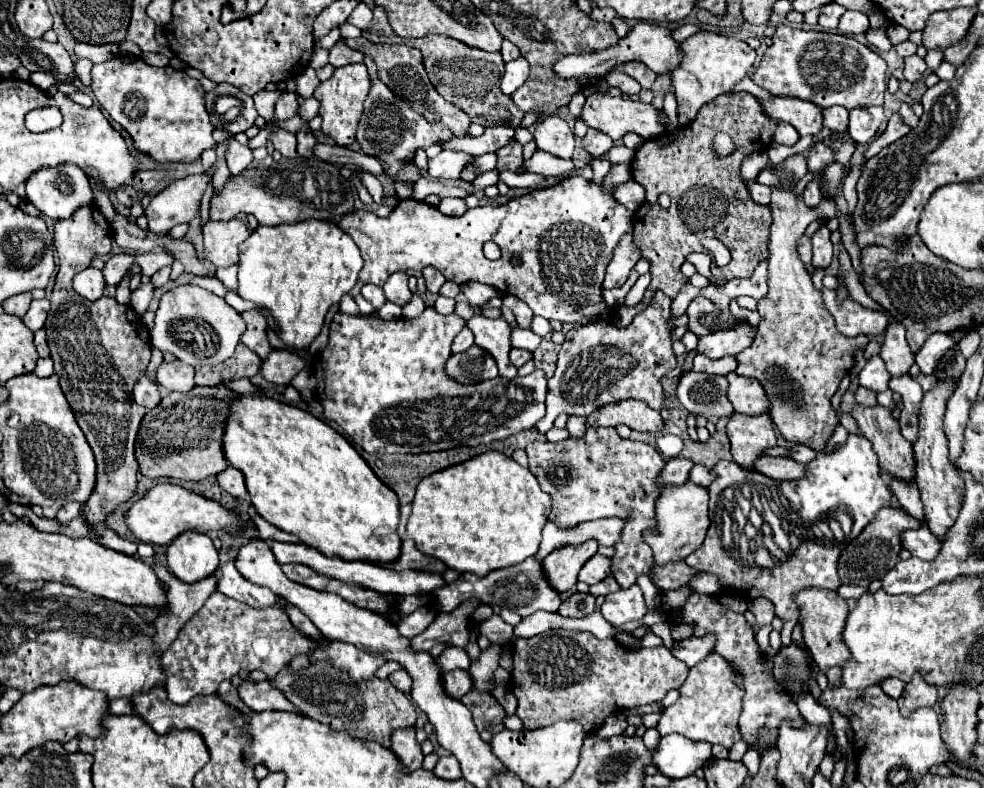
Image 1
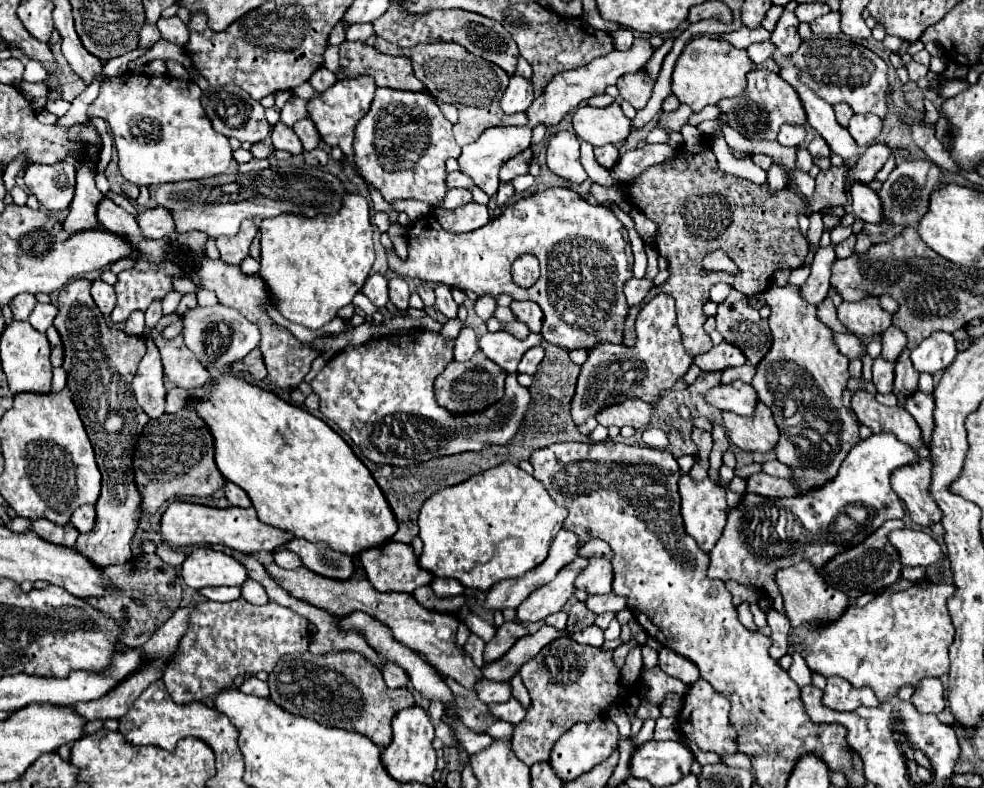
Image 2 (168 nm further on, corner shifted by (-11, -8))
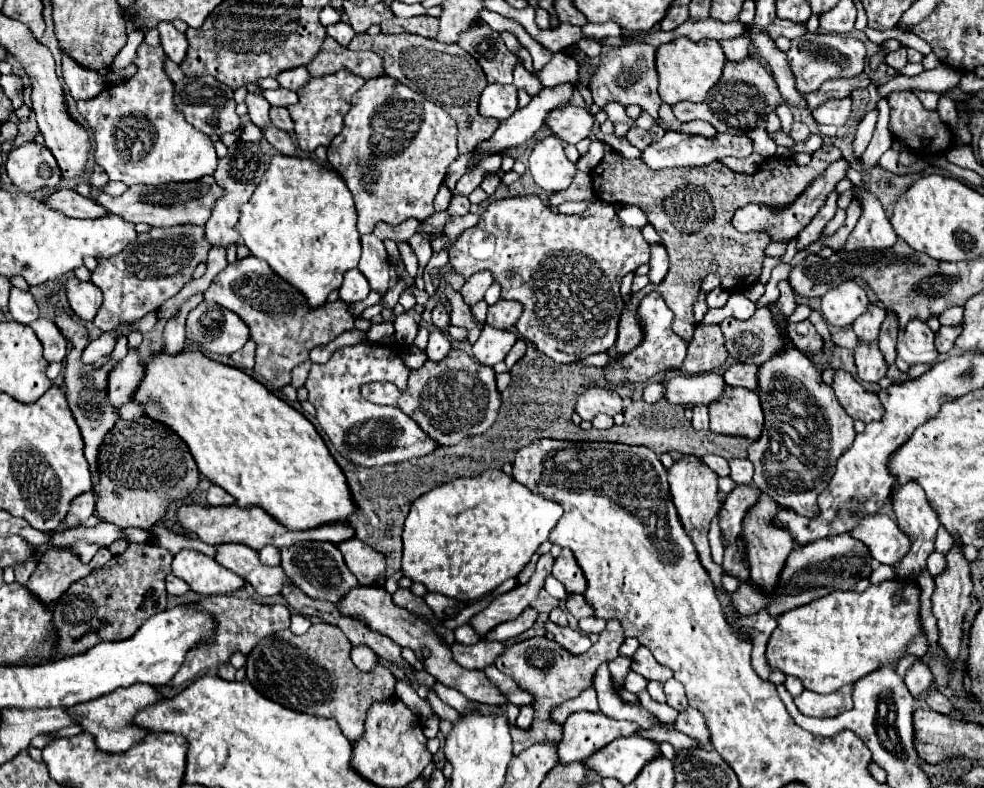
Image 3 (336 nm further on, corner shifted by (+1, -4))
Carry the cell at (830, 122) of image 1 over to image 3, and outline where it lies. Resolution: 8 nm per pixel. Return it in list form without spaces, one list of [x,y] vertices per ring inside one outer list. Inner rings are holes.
[[[867,73],[863,75],[855,75],[855,77],[849,77],[849,79],[831,79],[831,81],[825,81],[817,91],[813,93],[805,93],[805,101],[809,105],[809,109],[815,109],[819,107],[819,103],[825,103],[829,99],[843,99],[843,97],[849,97],[853,93],[853,81],[869,81]]]

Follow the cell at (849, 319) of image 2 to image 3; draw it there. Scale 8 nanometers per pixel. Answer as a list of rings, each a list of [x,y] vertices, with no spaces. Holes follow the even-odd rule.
[[[849,279],[821,297],[821,311],[829,325],[849,327],[867,309],[867,303],[867,293]]]

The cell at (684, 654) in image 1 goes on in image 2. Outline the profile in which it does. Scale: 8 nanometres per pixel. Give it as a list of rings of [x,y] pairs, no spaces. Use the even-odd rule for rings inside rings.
[[[663,647],[659,651],[659,667],[663,667],[663,671],[667,671],[667,675],[673,675],[687,685],[691,685],[699,679],[699,667],[693,661],[689,661],[687,657],[681,657],[679,653],[671,651],[669,647]]]

